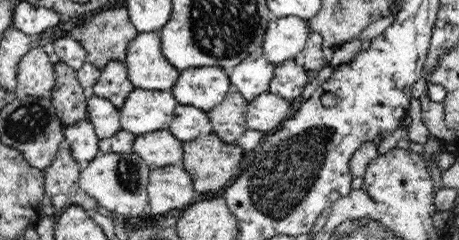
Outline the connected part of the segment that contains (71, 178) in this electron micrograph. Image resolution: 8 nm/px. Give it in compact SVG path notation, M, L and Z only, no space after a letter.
M62 147L58 150L54 162L44 170L45 194L41 203L41 213L52 217L60 210L70 206L82 206L87 212L93 213L99 203L82 191L78 184L81 165L70 149Z

